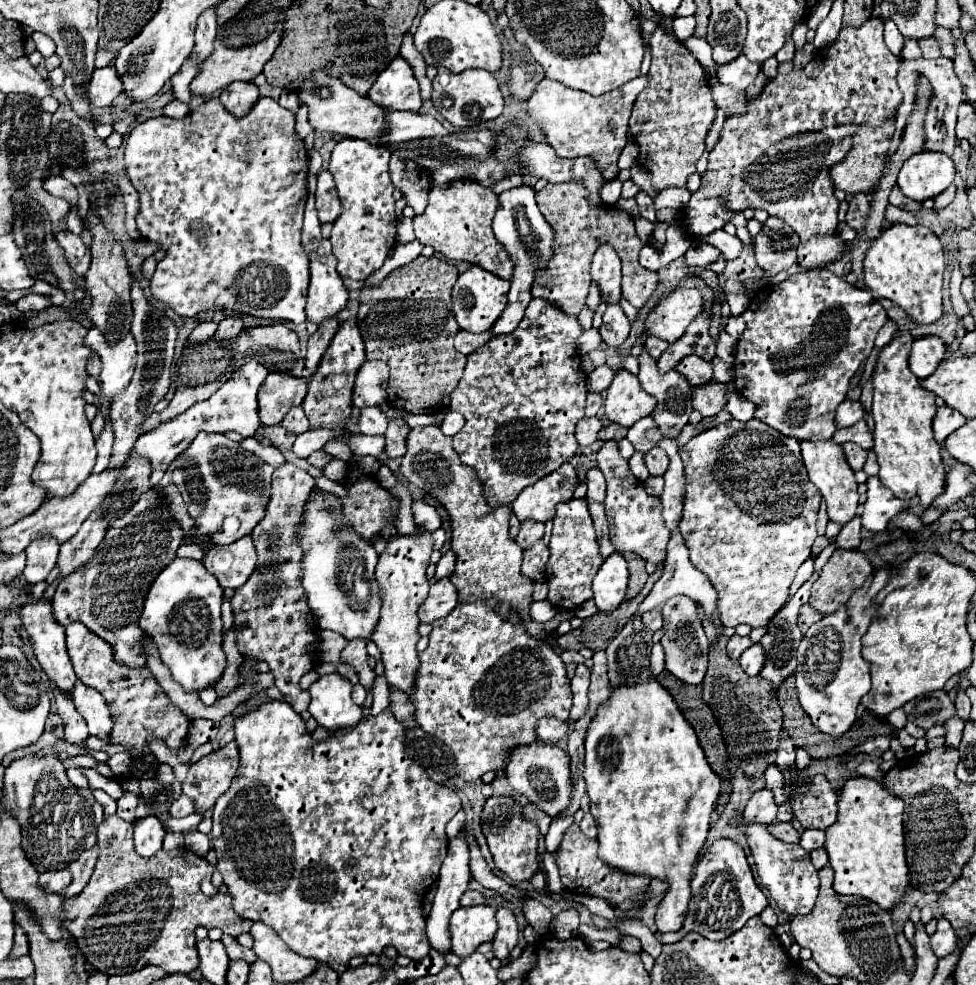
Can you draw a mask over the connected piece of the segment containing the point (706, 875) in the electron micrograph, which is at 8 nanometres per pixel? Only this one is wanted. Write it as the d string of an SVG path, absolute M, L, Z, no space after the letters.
M719 839L703 855L701 863L695 865L695 875L691 879L689 911L685 915L681 931L663 933L661 943L675 943L689 931L695 931L709 941L727 939L729 935L737 933L751 917L759 915L765 907L767 907L767 897L755 885L743 847L731 839Z

